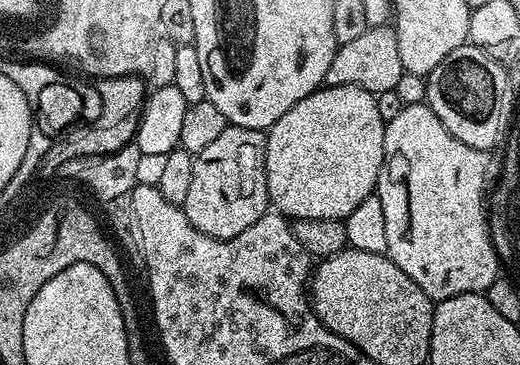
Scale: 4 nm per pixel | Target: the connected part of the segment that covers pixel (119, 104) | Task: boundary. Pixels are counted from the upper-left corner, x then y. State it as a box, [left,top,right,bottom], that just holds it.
[38,75,148,177]

